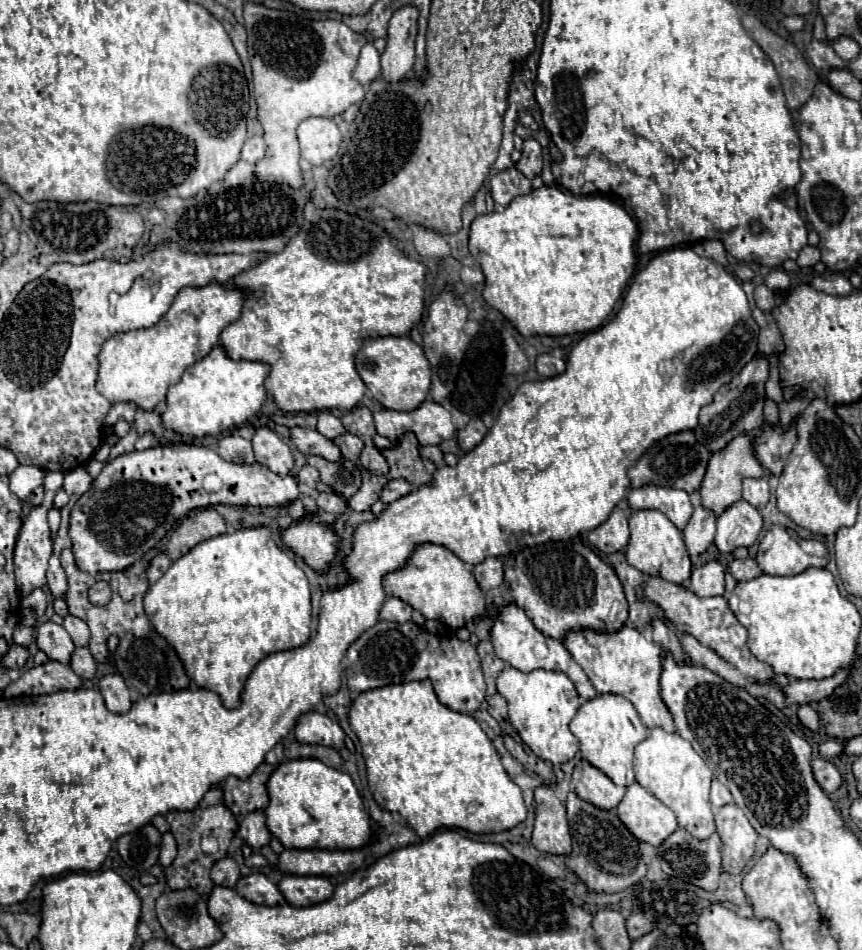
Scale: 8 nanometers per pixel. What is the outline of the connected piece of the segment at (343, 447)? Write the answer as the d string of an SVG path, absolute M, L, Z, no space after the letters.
M345 432L345 434L337 436L333 442L339 446L343 458L349 458L349 460L353 460L353 462L359 466L359 454L361 454L361 450L363 450L363 442L361 442L357 436Z

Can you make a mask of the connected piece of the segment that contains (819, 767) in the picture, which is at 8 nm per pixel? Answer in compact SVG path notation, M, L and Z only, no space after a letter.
M815 758L815 760L811 762L811 766L813 766L815 780L819 782L819 786L821 786L827 794L835 792L835 790L841 786L843 778L841 778L837 766L831 764L829 760L825 760L825 758Z

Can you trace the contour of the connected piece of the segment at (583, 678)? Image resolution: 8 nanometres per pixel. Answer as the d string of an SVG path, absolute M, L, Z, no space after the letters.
M507 604L507 606L499 606L497 616L493 618L493 628L491 628L491 642L493 642L493 650L495 656L499 656L501 660L505 660L507 664L511 664L513 668L519 668L523 672L531 672L537 668L545 668L545 670L559 670L565 672L571 682L575 684L579 696L583 700L591 700L597 696L593 684L589 682L587 674L583 672L583 668L571 658L571 654L567 652L567 648L563 646L561 640L553 640L549 636L545 636L543 632L539 632L533 622L525 616L525 612L515 606L515 604Z

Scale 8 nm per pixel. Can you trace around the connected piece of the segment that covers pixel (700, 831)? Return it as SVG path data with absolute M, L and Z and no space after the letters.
M653 728L649 738L635 748L635 774L637 782L645 790L649 790L675 812L679 826L689 834L705 840L715 832L715 820L709 802L709 784L713 774L703 758L693 750L693 746L677 732L669 734L663 728Z

